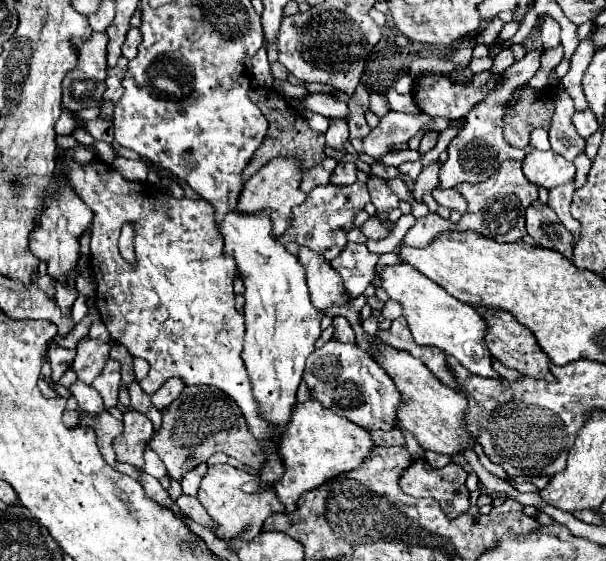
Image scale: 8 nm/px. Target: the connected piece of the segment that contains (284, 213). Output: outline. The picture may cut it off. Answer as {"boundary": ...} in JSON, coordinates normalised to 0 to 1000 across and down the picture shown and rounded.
{"boundary":[[[465,280],[455,287],[446,287],[429,301],[429,308],[416,312],[409,326],[403,326],[403,337],[393,355],[393,380],[413,383],[413,380],[429,380],[436,373],[446,373],[446,390],[449,390],[449,422],[462,422],[472,405],[482,394],[482,369],[495,365],[502,358],[502,344],[495,340],[495,294],[488,287],[469,287]]]}

